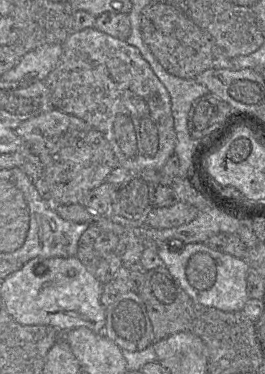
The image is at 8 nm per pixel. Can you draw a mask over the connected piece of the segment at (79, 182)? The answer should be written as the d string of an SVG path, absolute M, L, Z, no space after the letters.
M55 108L22 121L16 133L43 165L43 179L51 192L52 205L81 204L86 194L103 184L118 166L111 145L98 130Z

